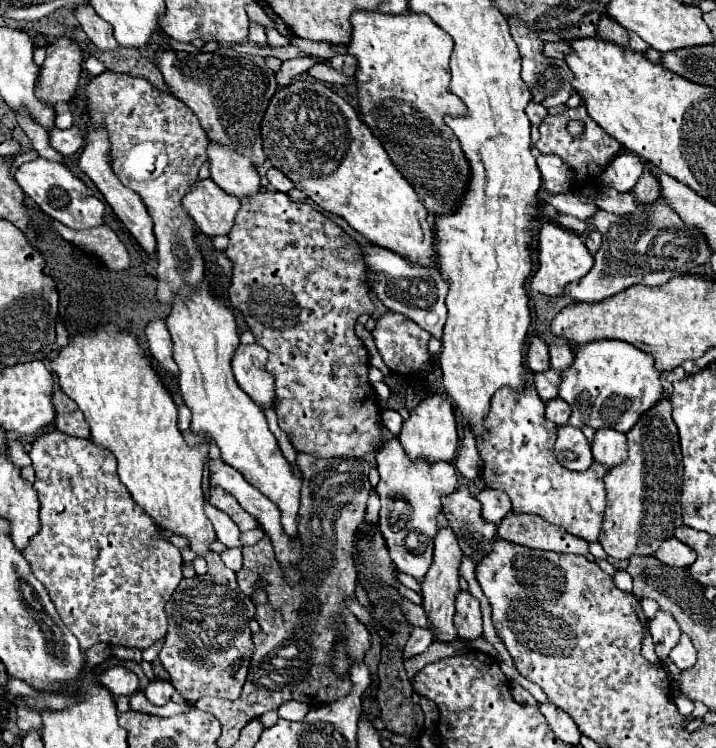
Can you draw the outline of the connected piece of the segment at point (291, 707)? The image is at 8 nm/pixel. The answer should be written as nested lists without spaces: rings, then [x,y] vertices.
[[[286,701],[286,703],[280,705],[278,715],[280,715],[280,719],[288,719],[288,721],[302,721],[308,711],[310,711],[310,707],[306,703]]]

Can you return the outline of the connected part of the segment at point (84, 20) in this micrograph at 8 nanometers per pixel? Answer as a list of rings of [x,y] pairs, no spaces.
[[[78,5],[76,9],[76,17],[82,25],[82,29],[86,31],[88,39],[100,49],[100,51],[114,51],[118,49],[118,43],[114,41],[114,35],[112,35],[112,29],[106,21],[102,21],[94,9],[90,5]]]

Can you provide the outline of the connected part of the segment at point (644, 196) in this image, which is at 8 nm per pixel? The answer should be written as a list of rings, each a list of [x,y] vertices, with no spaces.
[[[644,169],[642,177],[638,179],[638,185],[632,189],[632,193],[634,193],[636,203],[642,203],[642,205],[648,205],[658,199],[660,187],[658,187],[656,177],[650,173],[650,169]]]

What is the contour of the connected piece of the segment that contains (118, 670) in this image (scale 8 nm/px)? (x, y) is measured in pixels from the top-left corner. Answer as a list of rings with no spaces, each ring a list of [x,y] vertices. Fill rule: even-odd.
[[[110,667],[106,673],[102,673],[98,677],[98,683],[108,687],[112,691],[112,695],[132,695],[138,691],[140,681],[138,677],[126,669],[126,667]]]

